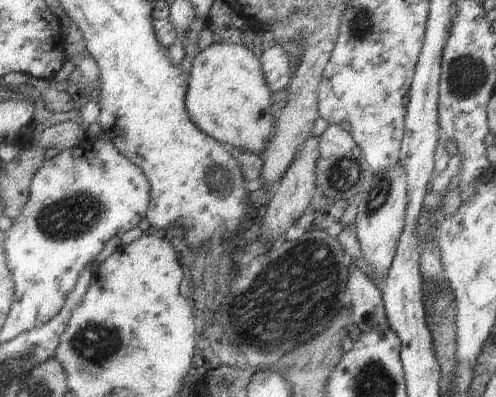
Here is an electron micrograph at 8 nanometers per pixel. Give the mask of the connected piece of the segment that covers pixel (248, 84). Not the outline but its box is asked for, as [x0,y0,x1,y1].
[188,43,275,154]

